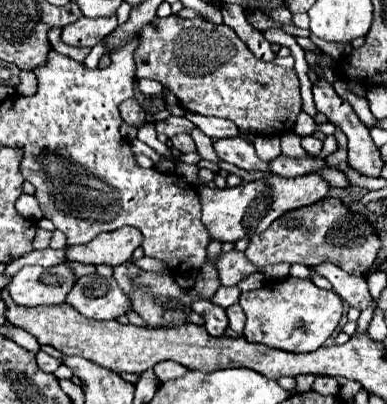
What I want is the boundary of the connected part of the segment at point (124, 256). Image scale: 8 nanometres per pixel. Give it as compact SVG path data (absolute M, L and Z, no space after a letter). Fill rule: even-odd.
M135 227L115 229L111 233L101 233L95 241L87 245L75 245L67 249L67 261L81 261L89 265L105 263L105 265L121 265L131 259L133 251L141 245L143 235Z

